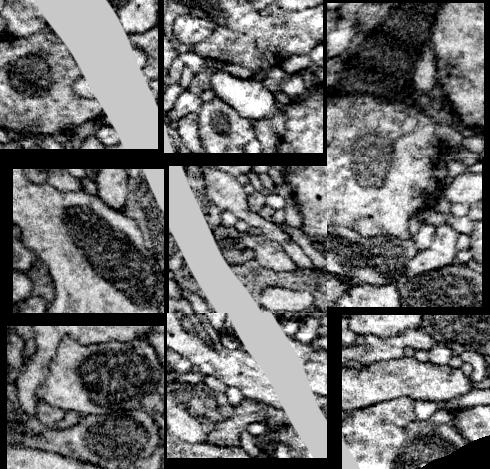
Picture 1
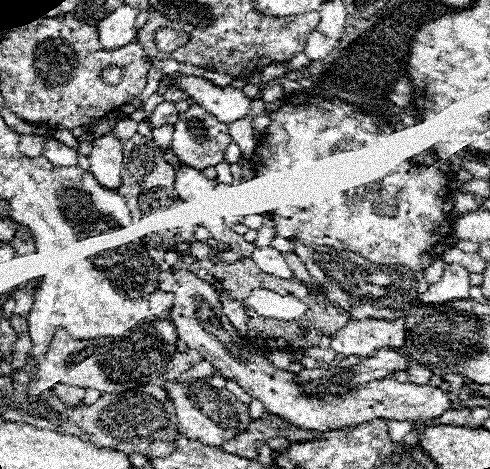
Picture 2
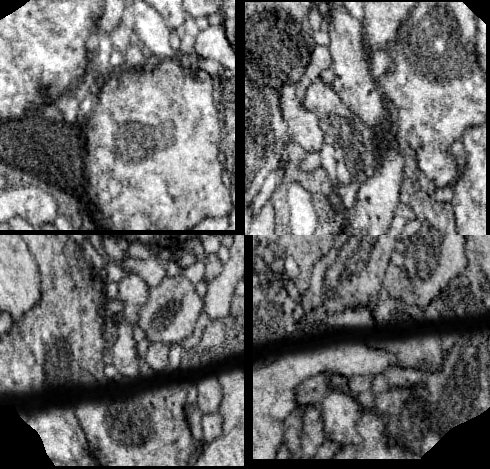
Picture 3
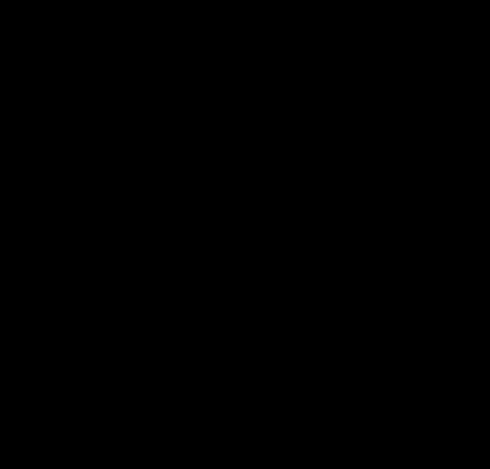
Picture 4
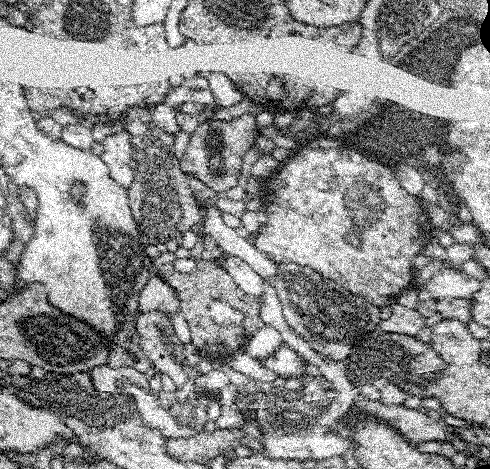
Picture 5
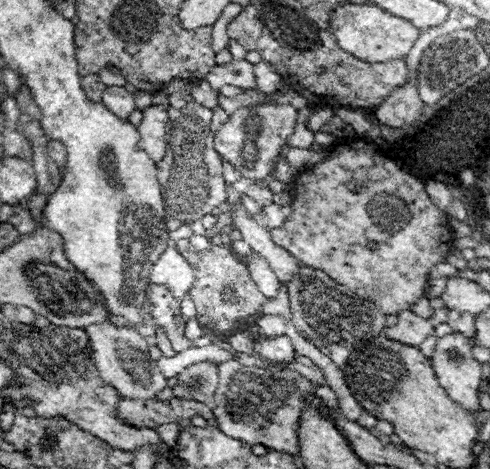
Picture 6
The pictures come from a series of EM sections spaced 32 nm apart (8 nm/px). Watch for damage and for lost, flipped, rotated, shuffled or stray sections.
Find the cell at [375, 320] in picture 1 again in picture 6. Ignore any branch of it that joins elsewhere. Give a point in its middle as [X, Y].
[280, 348]

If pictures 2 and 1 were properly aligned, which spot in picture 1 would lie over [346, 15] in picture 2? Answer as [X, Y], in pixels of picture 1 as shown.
[367, 7]

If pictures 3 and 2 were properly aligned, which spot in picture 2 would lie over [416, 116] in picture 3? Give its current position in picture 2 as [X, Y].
[341, 451]

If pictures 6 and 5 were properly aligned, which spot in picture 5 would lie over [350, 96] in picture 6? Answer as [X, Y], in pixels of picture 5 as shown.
[306, 98]

